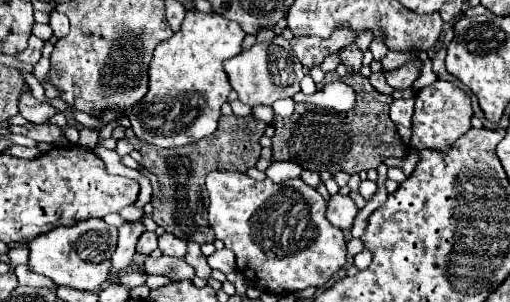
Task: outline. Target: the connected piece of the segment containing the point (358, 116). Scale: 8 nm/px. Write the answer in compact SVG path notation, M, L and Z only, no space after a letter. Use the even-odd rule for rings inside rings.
M337 72L325 74L325 78L317 84L317 90L323 90L325 84L331 80L341 80L355 90L357 102L347 112L335 112L317 108L309 102L295 104L295 112L289 118L275 116L271 126L275 128L273 134L273 160L289 160L299 164L305 170L313 172L361 172L377 168L385 158L401 158L403 156L403 142L397 134L395 124L389 118L389 106L393 96L385 96L377 92L367 78L357 74L339 76Z

